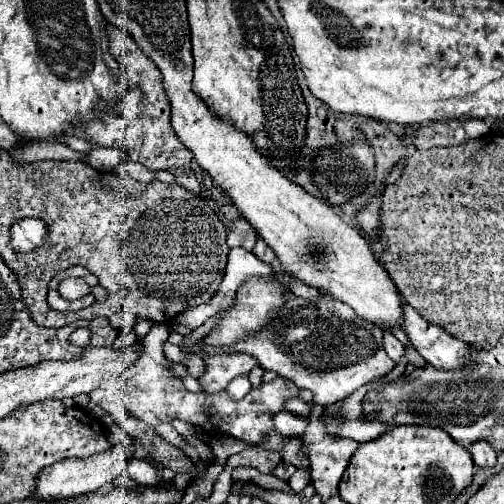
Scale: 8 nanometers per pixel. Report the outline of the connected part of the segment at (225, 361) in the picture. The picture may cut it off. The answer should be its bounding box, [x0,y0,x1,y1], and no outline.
[200,354,256,392]

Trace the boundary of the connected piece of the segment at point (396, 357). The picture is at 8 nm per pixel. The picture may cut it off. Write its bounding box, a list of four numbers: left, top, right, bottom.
[384,332,404,362]

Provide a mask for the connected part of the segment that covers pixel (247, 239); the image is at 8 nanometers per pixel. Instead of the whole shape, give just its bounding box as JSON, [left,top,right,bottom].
[228,218,256,250]

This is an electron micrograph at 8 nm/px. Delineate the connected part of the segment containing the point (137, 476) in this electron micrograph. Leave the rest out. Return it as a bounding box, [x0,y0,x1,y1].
[124,460,160,486]

